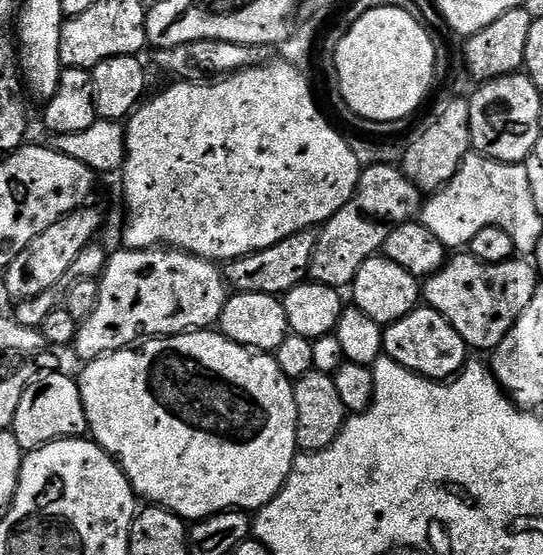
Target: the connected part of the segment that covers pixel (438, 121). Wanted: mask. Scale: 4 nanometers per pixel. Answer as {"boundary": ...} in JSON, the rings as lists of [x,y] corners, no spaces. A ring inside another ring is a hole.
{"boundary":[[[447,98],[439,102],[428,116],[428,126],[407,142],[407,151],[401,163],[401,169],[408,180],[418,190],[434,192],[440,190],[461,168],[467,155],[472,153],[471,133],[469,132],[470,101],[464,98]]]}

